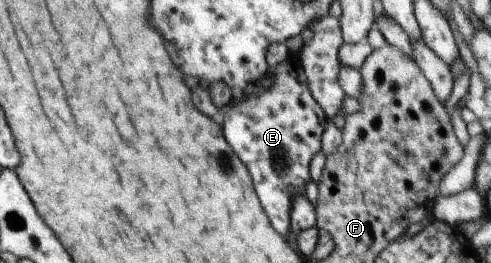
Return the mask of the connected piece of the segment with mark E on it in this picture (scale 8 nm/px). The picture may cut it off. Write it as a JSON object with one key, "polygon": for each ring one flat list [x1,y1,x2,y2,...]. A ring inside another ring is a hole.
{"polygon":[[287,57,285,63,268,67,267,71,273,79,271,87,258,88,266,73,256,84,234,92,241,101,224,105,220,117,224,137,249,171,272,227,286,238,290,235,292,199,296,193,305,193,311,179,310,164,321,150,327,115,312,95,301,63,294,65]]}

